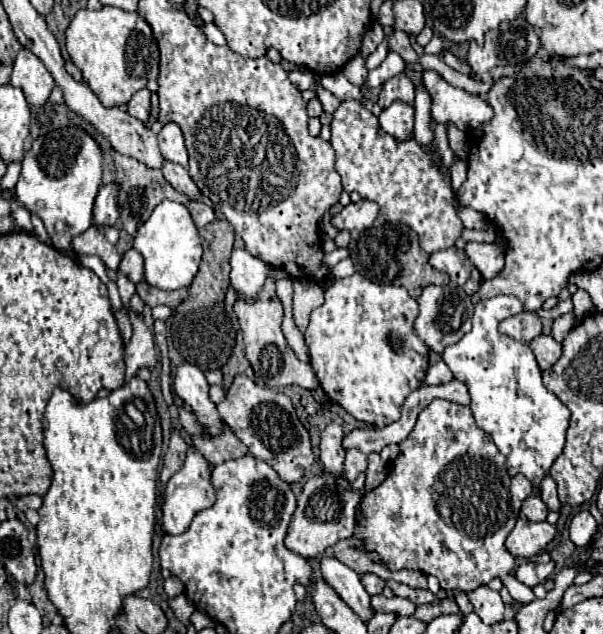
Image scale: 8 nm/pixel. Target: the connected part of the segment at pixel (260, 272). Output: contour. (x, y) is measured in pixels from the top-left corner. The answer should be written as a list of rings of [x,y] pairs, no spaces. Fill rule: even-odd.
[[[236,248],[232,252],[230,266],[232,266],[230,282],[238,290],[238,296],[244,298],[246,302],[254,300],[256,292],[266,282],[270,268],[262,260],[254,258],[246,248]]]

